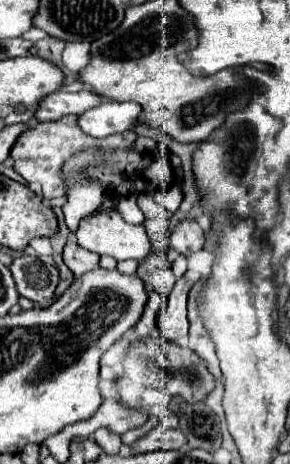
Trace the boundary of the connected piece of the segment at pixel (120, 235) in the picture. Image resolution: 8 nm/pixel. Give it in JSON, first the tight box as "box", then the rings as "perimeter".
{"box":[76,210,150,260],"perimeter":[[[106,210],[106,212],[94,212],[92,216],[88,216],[86,220],[82,220],[78,232],[76,232],[76,240],[82,248],[96,252],[96,254],[106,254],[112,256],[116,260],[144,260],[150,254],[150,240],[148,234],[144,230],[144,226],[132,226],[126,224],[122,220],[122,216],[116,210]]]}

